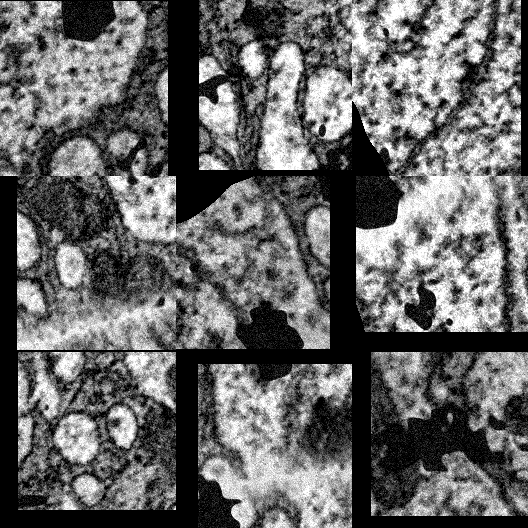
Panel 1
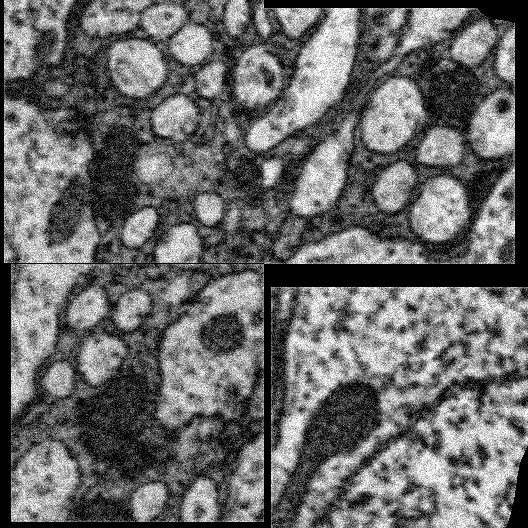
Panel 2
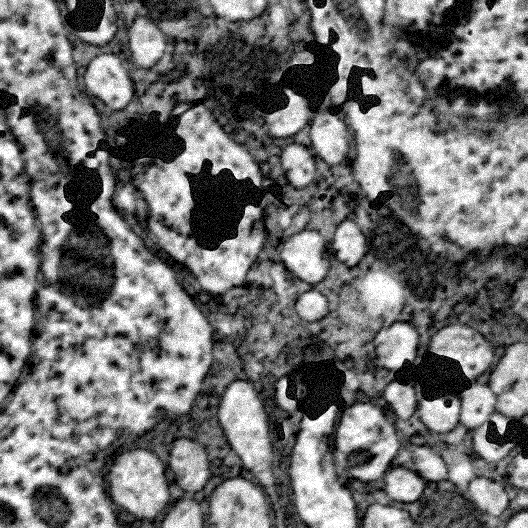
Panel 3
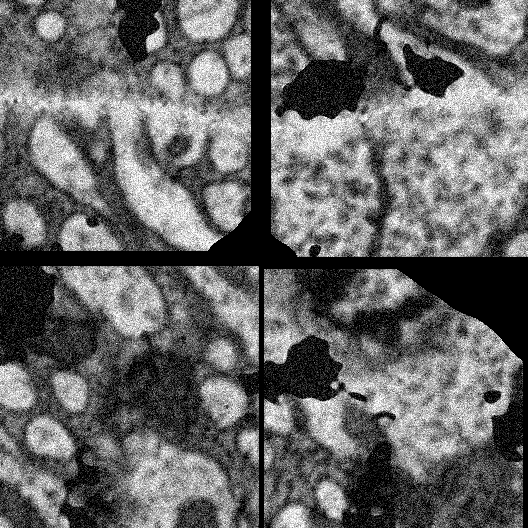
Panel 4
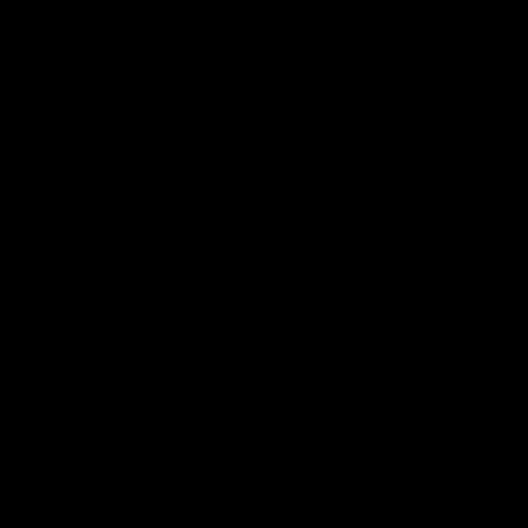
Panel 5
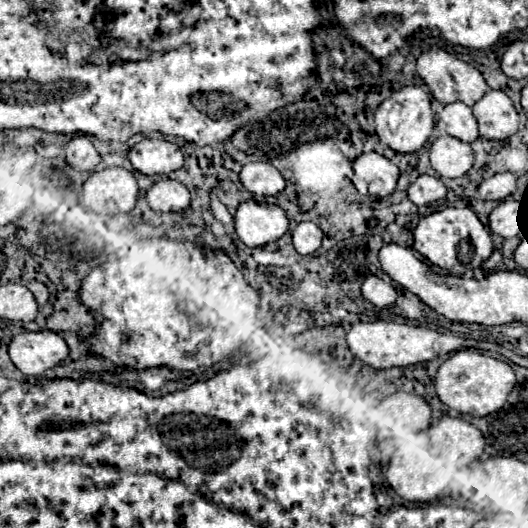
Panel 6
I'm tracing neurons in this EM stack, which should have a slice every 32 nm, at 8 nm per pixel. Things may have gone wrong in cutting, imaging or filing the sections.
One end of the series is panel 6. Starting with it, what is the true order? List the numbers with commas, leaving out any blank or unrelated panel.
6, 3, 4, 2, 1

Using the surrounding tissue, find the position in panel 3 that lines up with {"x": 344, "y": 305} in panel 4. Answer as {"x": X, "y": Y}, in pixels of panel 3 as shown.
{"x": 433, "y": 67}

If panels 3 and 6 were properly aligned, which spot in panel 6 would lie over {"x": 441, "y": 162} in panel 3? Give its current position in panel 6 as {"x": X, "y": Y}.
{"x": 221, "y": 64}

